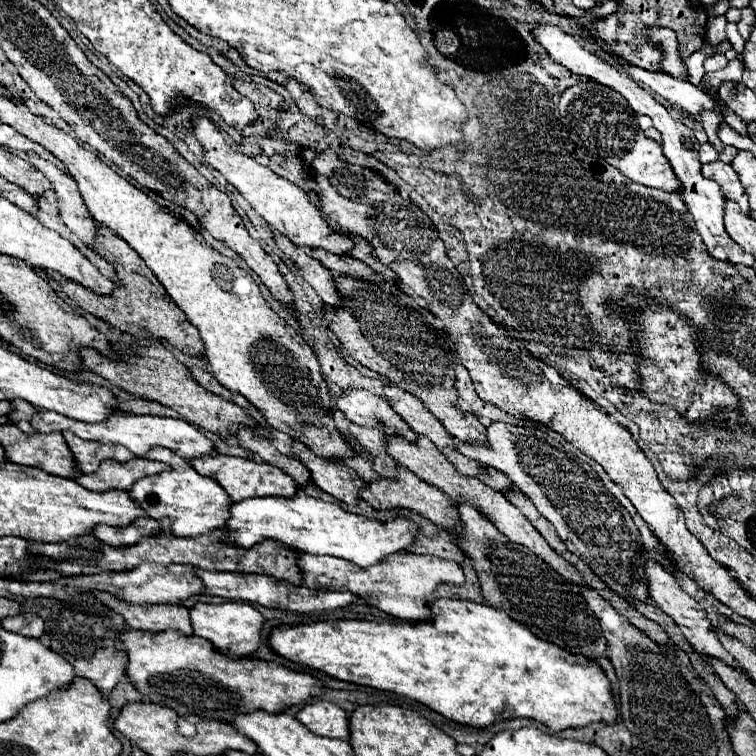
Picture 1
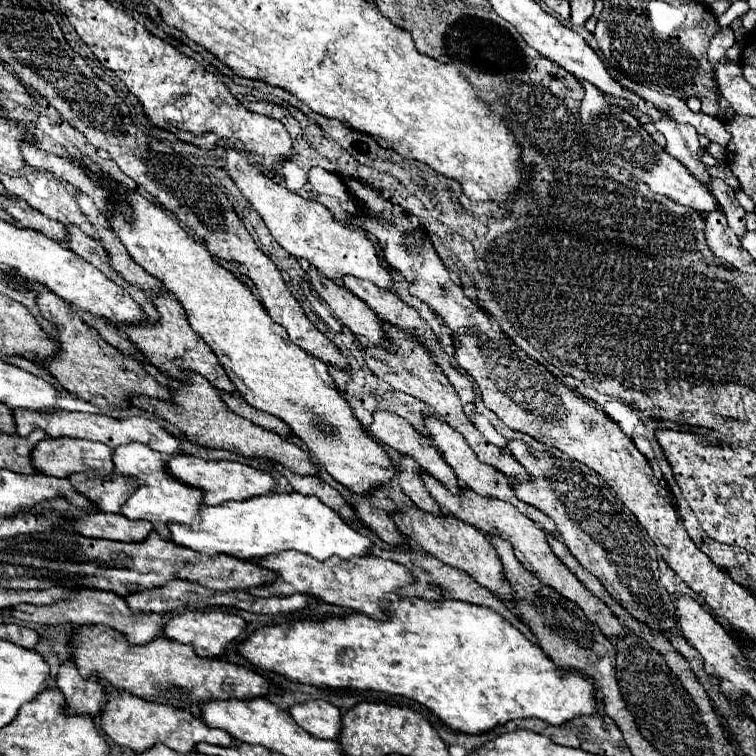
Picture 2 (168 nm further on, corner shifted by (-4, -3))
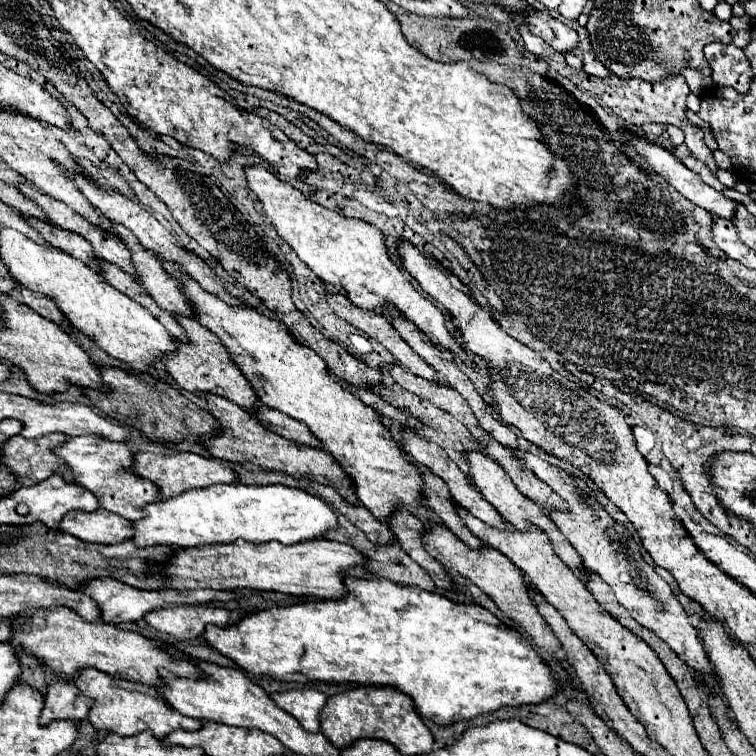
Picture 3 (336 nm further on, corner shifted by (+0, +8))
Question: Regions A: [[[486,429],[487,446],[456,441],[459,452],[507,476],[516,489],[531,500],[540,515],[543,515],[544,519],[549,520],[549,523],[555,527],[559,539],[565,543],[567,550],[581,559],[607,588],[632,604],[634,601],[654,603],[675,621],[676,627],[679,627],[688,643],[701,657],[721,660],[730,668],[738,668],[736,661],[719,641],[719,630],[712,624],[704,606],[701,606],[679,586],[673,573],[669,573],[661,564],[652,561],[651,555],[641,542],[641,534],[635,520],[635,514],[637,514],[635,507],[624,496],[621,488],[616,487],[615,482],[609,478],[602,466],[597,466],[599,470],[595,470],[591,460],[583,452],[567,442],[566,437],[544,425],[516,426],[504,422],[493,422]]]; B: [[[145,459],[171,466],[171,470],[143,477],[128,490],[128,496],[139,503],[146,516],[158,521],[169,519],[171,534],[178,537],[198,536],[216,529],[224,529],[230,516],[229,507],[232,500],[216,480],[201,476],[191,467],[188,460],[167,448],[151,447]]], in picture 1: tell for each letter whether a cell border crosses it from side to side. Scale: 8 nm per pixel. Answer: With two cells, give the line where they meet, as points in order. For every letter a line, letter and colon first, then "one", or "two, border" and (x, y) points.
A: two, border (651, 561), (649, 560), (644, 565), (644, 570), (649, 594), (653, 602)
B: one

